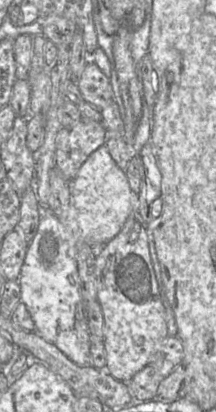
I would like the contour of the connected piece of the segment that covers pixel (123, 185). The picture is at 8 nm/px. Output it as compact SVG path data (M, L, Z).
M105 144L94 151L83 163L76 177L69 182L69 188L71 208L66 221L60 221L48 210L42 211L38 230L28 246L18 283L21 302L25 304L35 323L35 332L47 342L55 345L75 364L91 366L91 333L81 294L76 244L78 241L84 241L91 247L103 247L107 244L121 231L129 215L138 212L139 194L131 190L125 171L115 163Z

